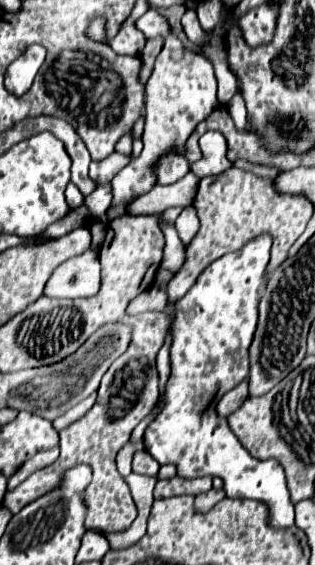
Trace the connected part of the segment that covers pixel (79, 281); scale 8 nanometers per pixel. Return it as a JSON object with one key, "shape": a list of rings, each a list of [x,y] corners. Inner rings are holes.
{"shape":[[[88,249],[86,253],[64,261],[46,283],[46,295],[54,299],[76,299],[92,297],[100,287],[100,265],[98,251]]]}

